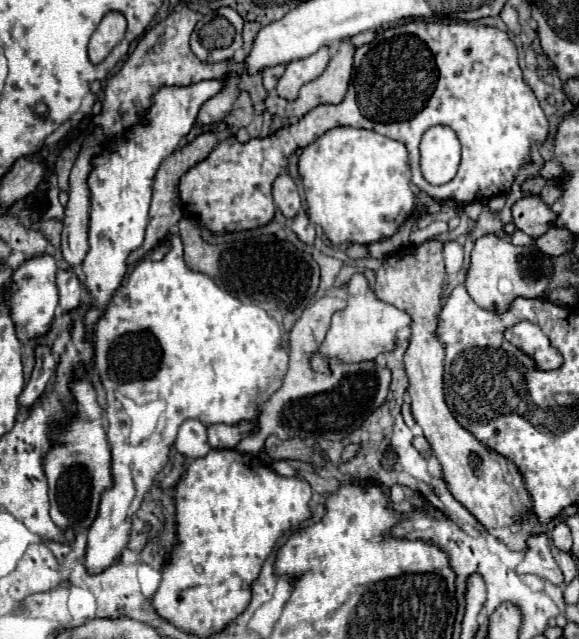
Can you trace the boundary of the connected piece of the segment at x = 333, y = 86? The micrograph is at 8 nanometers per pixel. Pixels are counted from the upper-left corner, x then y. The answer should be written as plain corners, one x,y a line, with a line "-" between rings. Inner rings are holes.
342,40
338,44
336,56
332,56
328,68
322,72
322,76
318,76
316,80
312,80
306,86
302,86
300,96
296,100
290,102
290,100
284,100
282,96
278,96
278,94
272,92
264,100
266,110
270,114
276,114
276,116
284,116
284,118
290,118
290,120
298,120
298,118
302,118
304,114
308,114
312,108
316,108
320,104
338,104
338,102
342,102
344,96
346,96
348,84
350,84
350,70
352,70
352,62
354,62
354,52
356,52
356,46
350,40

